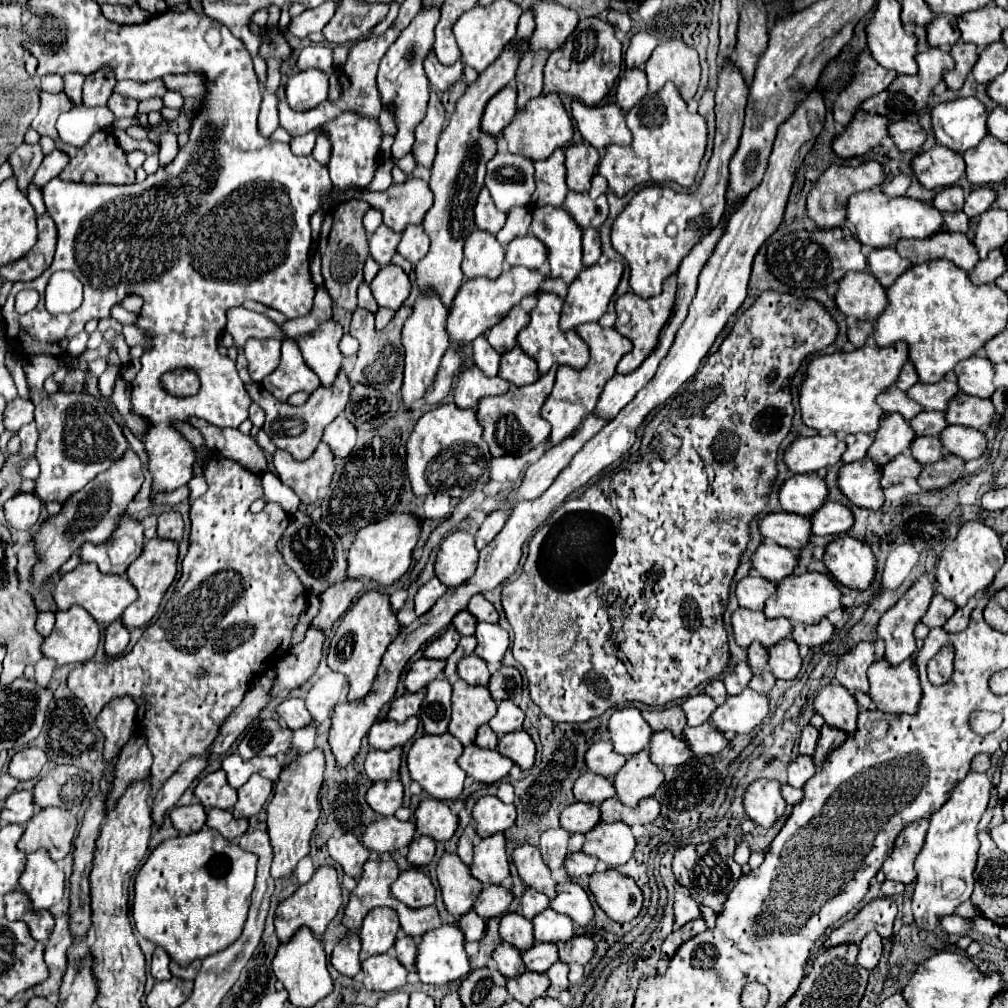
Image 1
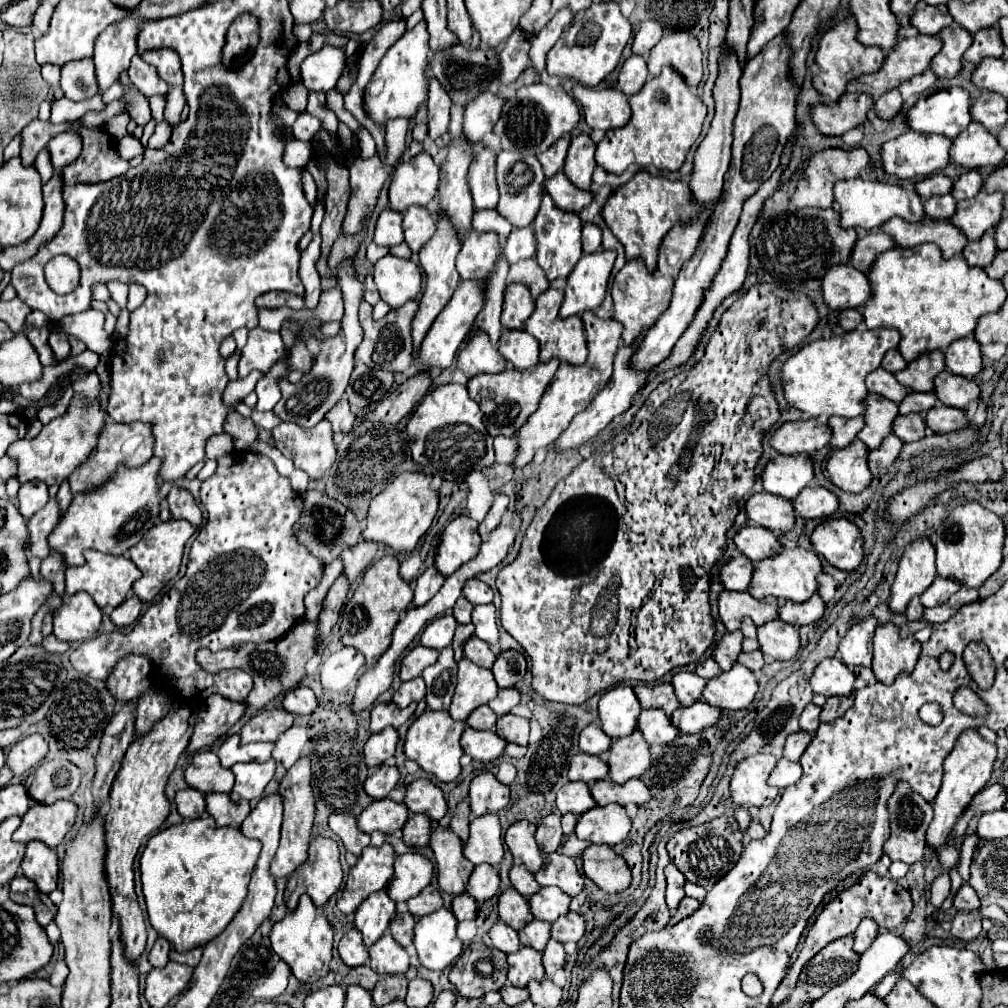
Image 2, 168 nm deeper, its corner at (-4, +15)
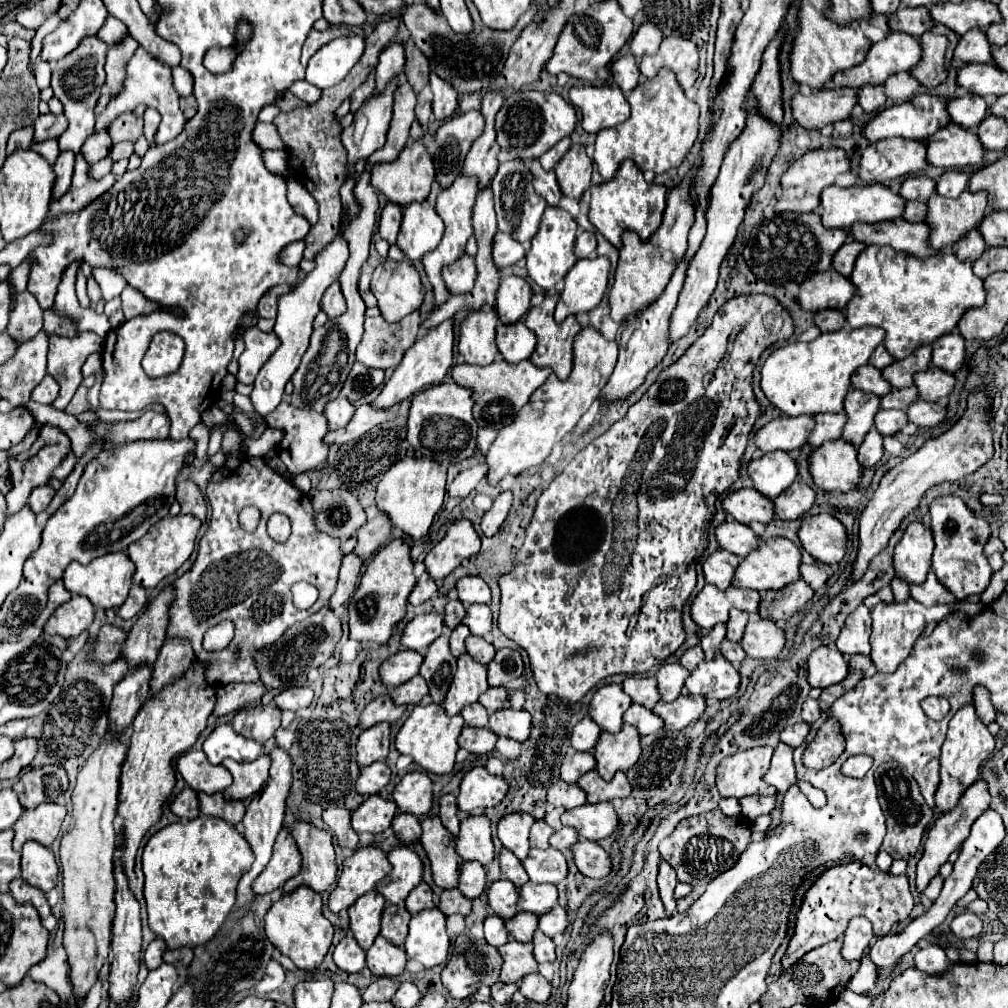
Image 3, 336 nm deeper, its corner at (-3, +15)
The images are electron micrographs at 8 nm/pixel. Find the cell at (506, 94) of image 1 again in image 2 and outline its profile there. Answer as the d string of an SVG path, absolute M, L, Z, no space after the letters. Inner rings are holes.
M482 93L480 97L476 97L472 105L466 105L462 121L462 137L478 147L482 143L482 137L490 133L492 127L496 125L502 105L504 101L492 93Z

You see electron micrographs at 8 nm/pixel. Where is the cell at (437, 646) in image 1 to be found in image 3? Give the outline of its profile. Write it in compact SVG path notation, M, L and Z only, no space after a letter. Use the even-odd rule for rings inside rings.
M437 613L417 615L413 621L407 623L405 633L401 635L401 643L407 649L423 653L431 641L435 641L443 631L443 617Z

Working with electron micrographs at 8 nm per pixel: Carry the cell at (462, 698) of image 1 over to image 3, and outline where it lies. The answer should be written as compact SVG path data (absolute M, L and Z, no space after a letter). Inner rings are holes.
M461 655L457 659L457 673L451 681L449 693L443 701L447 715L459 715L463 707L477 703L479 695L489 689L487 667L477 663L471 655Z

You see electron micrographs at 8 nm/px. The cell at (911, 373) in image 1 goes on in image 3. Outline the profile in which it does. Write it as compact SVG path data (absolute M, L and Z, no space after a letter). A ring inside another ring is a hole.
M879 345L875 351L873 351L873 355L871 355L871 359L869 359L869 363L873 365L873 367L877 367L877 369L885 369L887 365L891 365L895 359L887 353L887 349L885 349L885 345Z

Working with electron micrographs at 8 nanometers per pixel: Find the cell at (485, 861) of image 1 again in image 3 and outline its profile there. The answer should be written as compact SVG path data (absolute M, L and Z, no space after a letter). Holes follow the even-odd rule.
M485 813L469 815L461 821L457 853L465 861L479 861L481 865L489 865L493 861L495 847L491 839L491 821Z

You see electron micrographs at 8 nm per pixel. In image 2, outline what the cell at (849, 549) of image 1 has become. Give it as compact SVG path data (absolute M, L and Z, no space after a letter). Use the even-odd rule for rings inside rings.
M826 519L810 535L810 543L816 553L820 553L830 565L852 571L860 565L862 537L854 523L848 519Z

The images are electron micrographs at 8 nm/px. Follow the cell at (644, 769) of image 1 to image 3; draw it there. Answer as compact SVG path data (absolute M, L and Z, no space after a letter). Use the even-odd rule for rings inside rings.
M623 725L617 735L601 733L599 743L595 745L597 773L611 781L617 771L627 771L641 757L641 735L633 725Z

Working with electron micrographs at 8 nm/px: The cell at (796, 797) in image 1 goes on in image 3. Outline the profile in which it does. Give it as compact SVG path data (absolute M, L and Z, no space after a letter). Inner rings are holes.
M781 743L777 745L777 749L773 753L773 759L771 759L771 767L765 773L765 781L769 785L773 785L779 793L785 793L797 781L791 747L781 745Z

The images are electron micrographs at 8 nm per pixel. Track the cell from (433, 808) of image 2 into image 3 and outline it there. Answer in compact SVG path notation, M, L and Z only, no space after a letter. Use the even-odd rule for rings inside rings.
M407 773L393 789L393 801L401 813L425 817L433 807L433 783L427 773Z

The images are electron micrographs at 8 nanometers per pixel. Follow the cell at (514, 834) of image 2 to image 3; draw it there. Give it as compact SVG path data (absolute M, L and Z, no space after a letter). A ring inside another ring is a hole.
M511 813L503 817L497 825L497 835L503 847L513 851L521 861L527 859L529 853L529 829L535 823L535 819L527 813Z

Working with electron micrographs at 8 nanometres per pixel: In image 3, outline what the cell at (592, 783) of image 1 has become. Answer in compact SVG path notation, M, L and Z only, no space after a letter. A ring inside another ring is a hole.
M569 751L563 757L561 765L561 779L567 783L577 783L583 773L589 773L595 769L595 757L593 753L579 753L579 751Z

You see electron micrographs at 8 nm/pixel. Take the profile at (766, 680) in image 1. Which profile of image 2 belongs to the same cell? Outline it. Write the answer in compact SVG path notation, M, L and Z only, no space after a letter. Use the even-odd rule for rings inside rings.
M742 651L740 653L740 657L736 659L738 663L742 663L744 667L748 667L750 671L760 671L762 669L762 665L764 665L764 657L762 657L762 653L760 651L750 651L750 653L746 653L746 651Z

